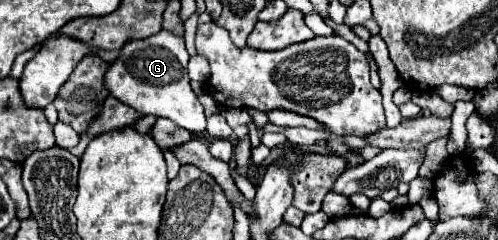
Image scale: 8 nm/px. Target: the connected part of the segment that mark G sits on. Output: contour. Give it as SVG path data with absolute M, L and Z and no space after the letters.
M160 30L156 36L144 40L130 40L128 46L122 48L122 56L114 60L106 72L106 88L114 98L128 104L136 112L164 116L186 128L190 134L204 134L206 116L202 104L190 88L186 70L188 58L184 38L170 30Z

